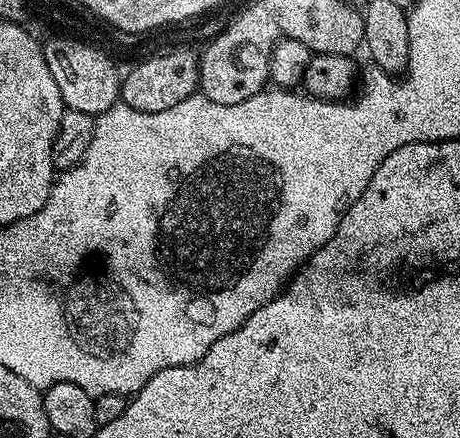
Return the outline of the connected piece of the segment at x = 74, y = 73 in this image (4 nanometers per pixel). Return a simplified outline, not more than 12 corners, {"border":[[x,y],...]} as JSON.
{"border":[[78,36],[45,39],[65,109],[120,102],[120,70]]}

